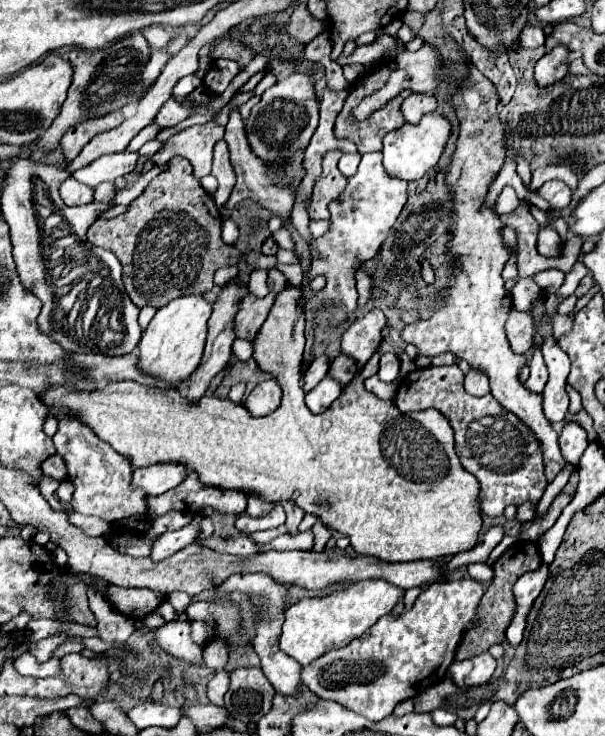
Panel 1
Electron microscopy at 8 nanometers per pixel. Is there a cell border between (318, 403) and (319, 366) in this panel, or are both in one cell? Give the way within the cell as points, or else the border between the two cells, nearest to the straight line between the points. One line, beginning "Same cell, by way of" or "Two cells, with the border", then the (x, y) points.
Two cells, with the border (304, 393), (314, 389), (314, 387), (316, 387), (316, 385), (318, 385), (318, 383), (320, 383), (320, 381), (322, 381), (322, 379), (327, 376)

